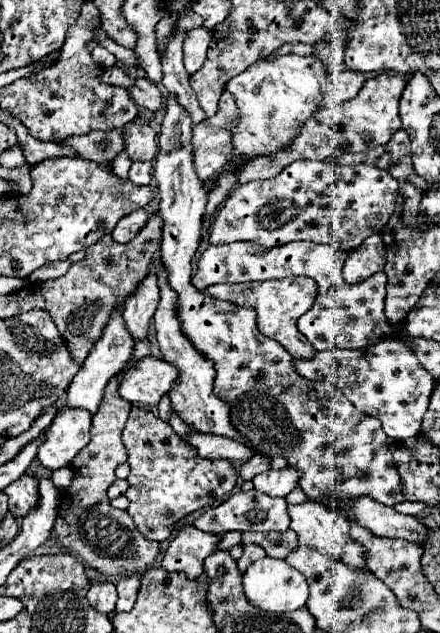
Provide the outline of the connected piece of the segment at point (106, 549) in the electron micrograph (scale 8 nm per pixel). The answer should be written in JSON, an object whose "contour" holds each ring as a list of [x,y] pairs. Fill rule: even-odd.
{"contour":[[[112,378],[104,390],[104,398],[98,412],[92,416],[92,440],[86,448],[80,450],[80,454],[70,464],[74,480],[64,490],[64,498],[68,494],[70,500],[62,500],[60,516],[54,524],[54,532],[64,548],[70,548],[80,554],[92,568],[100,570],[104,576],[116,578],[144,574],[160,552],[160,544],[146,540],[136,530],[130,514],[110,506],[110,498],[106,494],[110,484],[116,480],[116,466],[126,462],[126,450],[120,436],[130,408],[132,404],[118,394],[118,378]]]}

